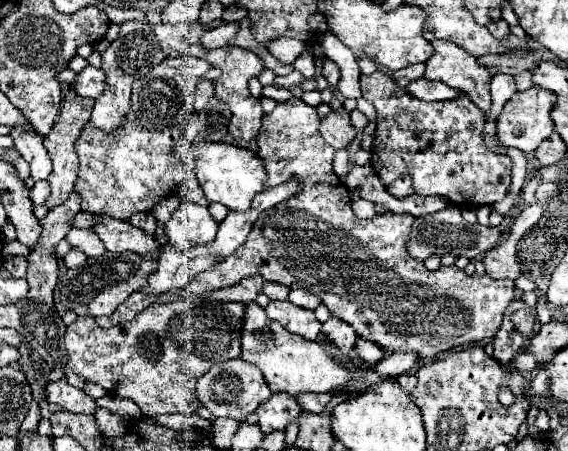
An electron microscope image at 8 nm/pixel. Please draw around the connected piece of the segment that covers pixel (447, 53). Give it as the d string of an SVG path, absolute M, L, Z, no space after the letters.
M432 39L434 55L426 61L426 79L442 81L452 89L464 91L476 105L490 103L488 85L490 73L478 65L476 57L468 55L462 47L443 39Z

